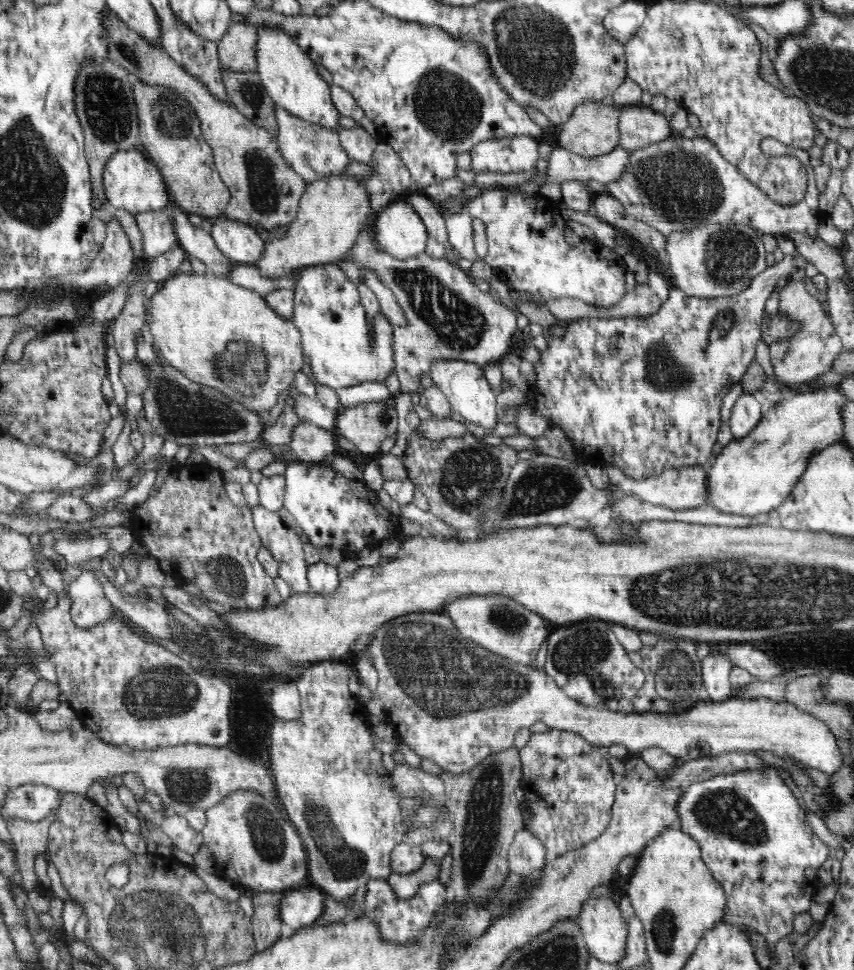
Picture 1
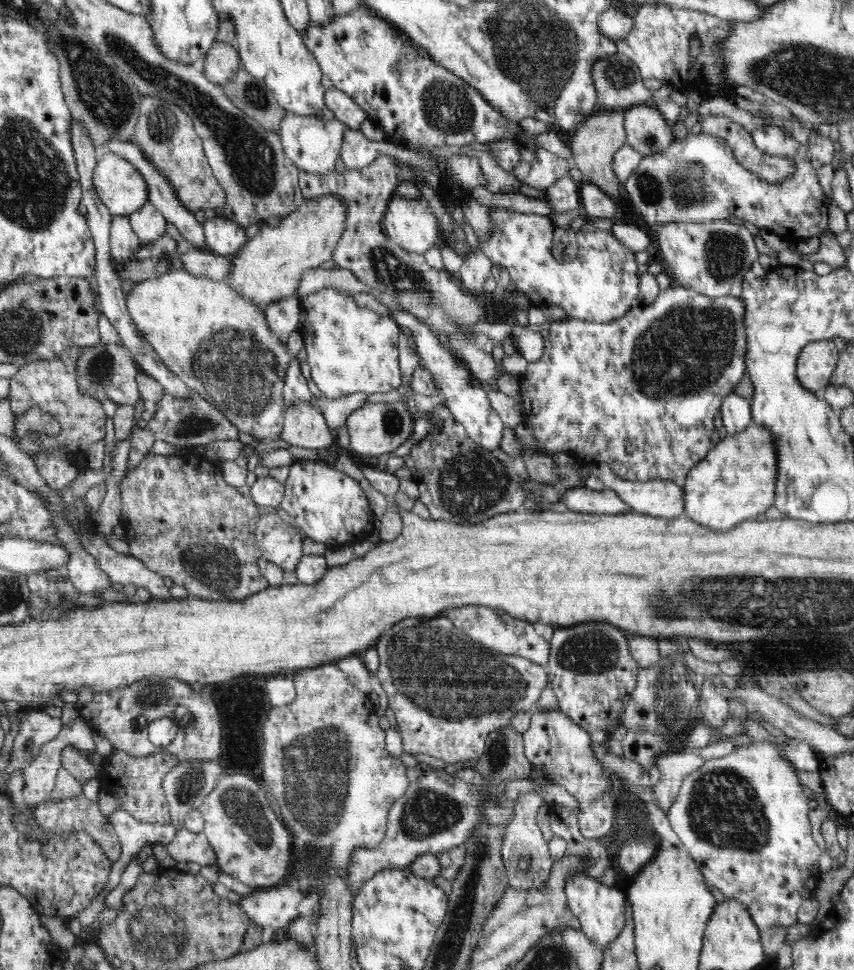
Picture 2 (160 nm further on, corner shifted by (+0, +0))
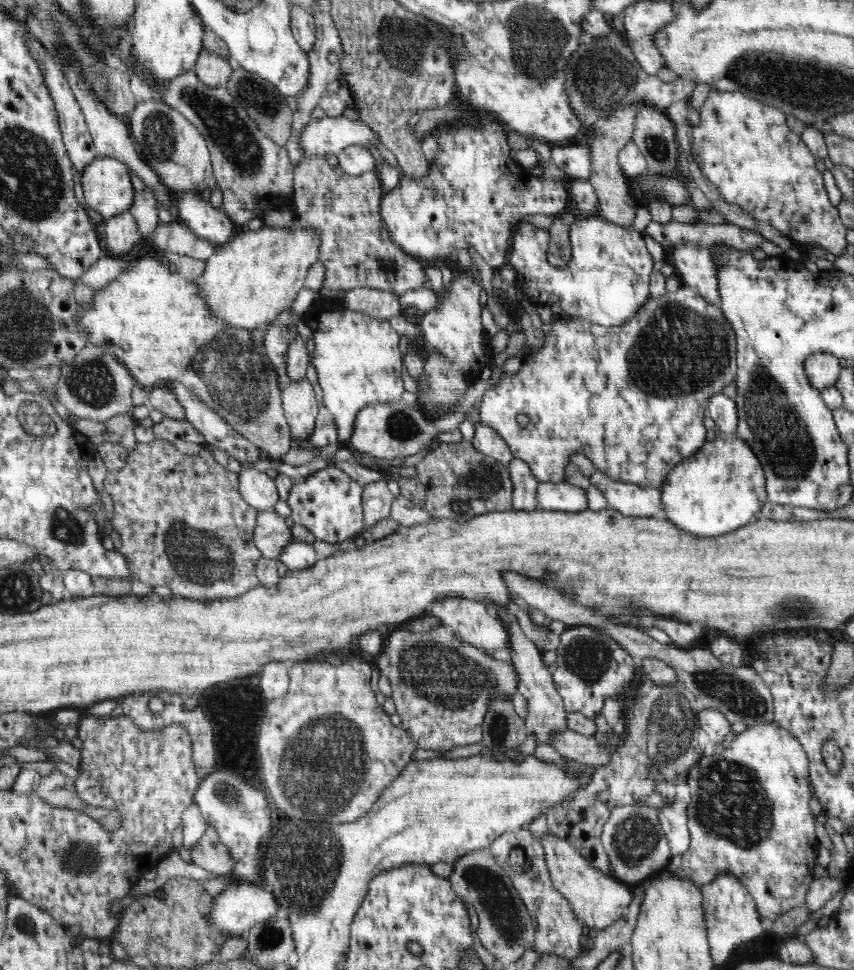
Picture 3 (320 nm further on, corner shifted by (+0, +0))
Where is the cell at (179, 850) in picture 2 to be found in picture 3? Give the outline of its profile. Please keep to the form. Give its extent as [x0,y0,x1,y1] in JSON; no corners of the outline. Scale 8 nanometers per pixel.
[190,823,232,877]

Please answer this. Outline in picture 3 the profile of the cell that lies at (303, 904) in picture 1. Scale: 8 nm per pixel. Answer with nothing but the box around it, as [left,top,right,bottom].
[209,878,280,937]

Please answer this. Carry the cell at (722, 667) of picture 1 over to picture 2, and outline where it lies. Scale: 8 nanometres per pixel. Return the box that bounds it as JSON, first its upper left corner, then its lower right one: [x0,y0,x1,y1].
[700,676,728,728]

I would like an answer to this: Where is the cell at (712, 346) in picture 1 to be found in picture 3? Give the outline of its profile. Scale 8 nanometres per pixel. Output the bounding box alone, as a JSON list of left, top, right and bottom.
[477,286,737,488]

